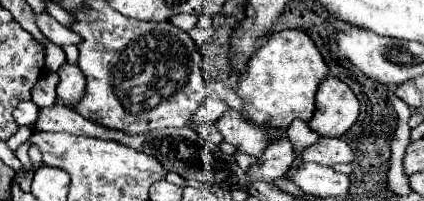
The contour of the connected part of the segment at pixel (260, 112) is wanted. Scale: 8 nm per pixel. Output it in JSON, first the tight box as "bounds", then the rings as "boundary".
{"bounds":[237,29,329,129],"boundary":[[[285,29],[269,35],[269,41],[255,51],[247,63],[247,71],[237,81],[237,93],[243,99],[241,115],[257,127],[287,129],[293,119],[309,121],[315,109],[315,93],[319,83],[329,75],[313,39],[301,29]]]}

